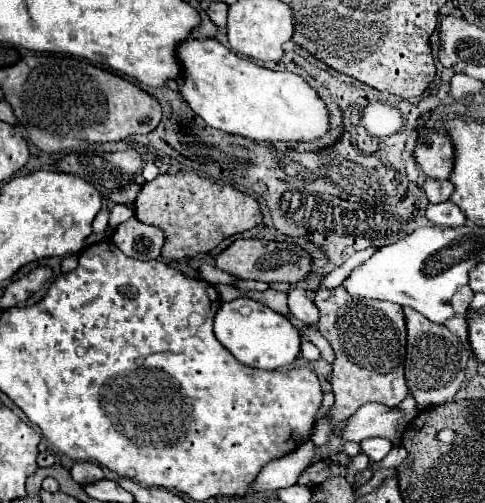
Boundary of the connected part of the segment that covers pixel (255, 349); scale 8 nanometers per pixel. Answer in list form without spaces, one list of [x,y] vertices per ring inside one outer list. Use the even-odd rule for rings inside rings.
[[[238,298],[232,302],[224,302],[214,318],[214,334],[222,342],[222,346],[244,366],[260,368],[260,370],[278,370],[284,366],[290,366],[298,352],[300,352],[300,332],[290,324],[290,320],[268,306]],[[242,306],[248,306],[252,312],[244,316],[240,310]]]

